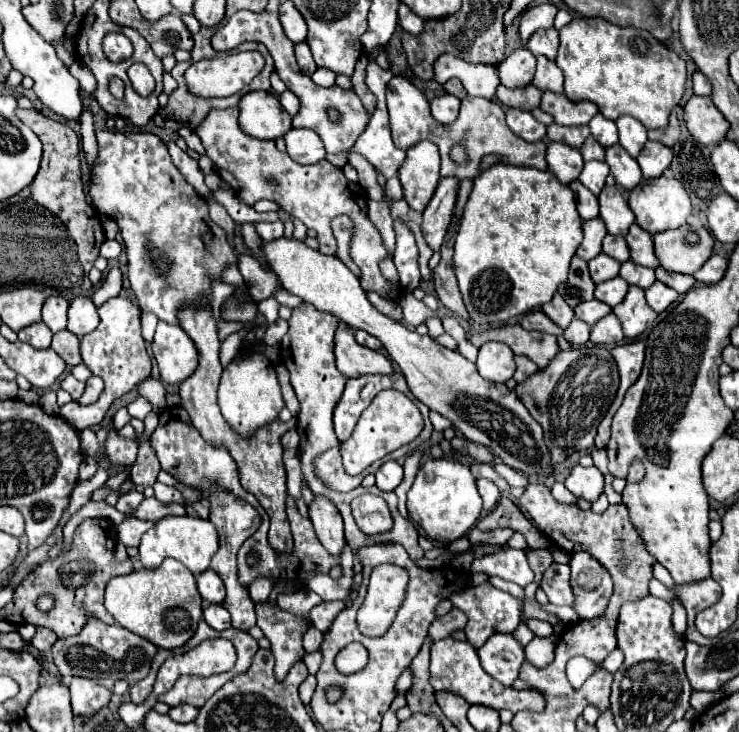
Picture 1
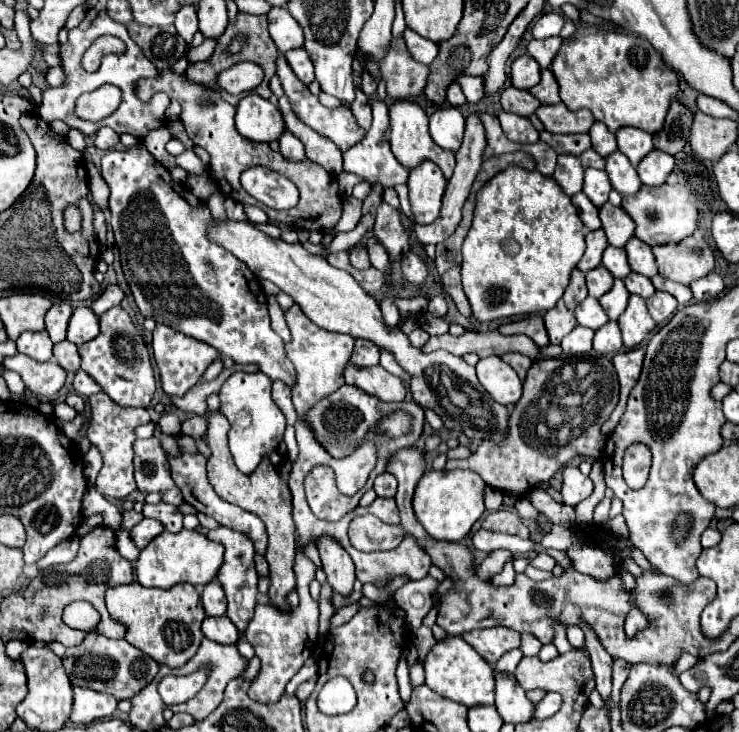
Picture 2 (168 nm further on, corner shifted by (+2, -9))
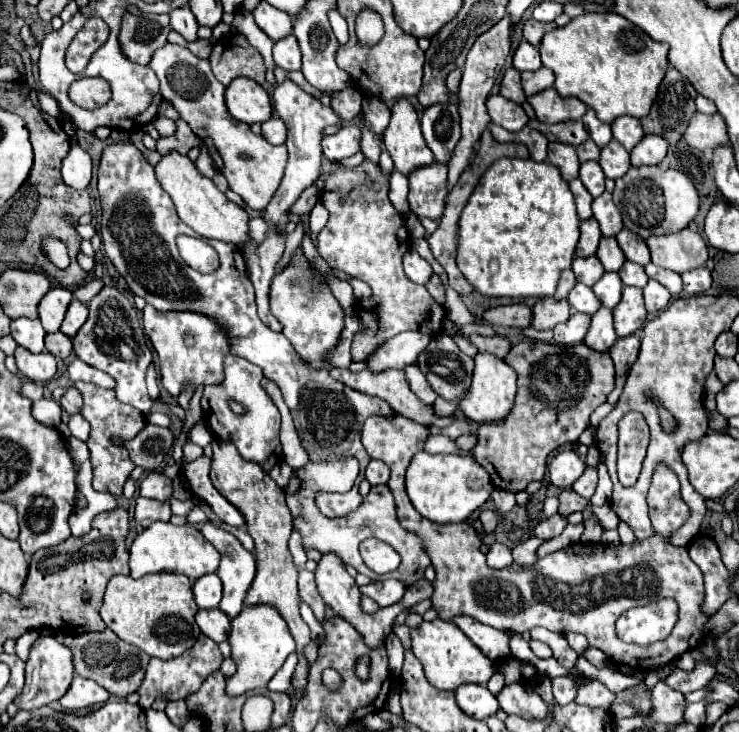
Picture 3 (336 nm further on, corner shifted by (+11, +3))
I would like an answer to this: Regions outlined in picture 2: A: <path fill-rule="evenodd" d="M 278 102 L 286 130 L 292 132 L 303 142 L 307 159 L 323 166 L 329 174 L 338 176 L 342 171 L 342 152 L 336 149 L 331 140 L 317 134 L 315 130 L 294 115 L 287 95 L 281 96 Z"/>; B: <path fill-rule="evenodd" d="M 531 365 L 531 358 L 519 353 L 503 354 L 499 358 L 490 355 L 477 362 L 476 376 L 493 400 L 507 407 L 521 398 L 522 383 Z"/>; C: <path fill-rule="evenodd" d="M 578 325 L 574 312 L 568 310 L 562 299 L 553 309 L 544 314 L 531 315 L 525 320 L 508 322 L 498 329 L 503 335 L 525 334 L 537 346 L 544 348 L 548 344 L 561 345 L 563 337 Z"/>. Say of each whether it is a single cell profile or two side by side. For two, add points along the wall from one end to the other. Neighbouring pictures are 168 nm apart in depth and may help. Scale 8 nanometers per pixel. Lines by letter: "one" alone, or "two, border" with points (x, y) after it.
A: one
B: two, border (499, 358), (516, 373), (521, 383)
C: two, border (542, 314), (544, 327), (550, 342)

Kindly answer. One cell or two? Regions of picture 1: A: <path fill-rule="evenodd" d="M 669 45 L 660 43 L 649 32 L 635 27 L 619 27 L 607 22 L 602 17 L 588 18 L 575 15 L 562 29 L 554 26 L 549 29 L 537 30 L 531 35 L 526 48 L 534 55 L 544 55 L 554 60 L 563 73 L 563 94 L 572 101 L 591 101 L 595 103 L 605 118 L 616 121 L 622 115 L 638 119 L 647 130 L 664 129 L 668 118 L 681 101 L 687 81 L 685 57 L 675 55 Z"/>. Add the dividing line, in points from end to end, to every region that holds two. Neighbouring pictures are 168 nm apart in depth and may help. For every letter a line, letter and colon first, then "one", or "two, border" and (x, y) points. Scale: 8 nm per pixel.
A: two, border (559, 30), (559, 46), (554, 59)

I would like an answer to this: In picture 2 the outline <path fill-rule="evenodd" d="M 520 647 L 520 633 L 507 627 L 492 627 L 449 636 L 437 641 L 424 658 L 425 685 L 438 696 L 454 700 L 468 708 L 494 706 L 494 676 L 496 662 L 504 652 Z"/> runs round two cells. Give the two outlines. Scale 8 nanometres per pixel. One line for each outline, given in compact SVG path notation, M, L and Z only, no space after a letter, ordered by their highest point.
M507 627L472 630L462 637L491 667L504 656L504 652L520 647L520 633Z
M449 636L437 641L424 658L425 685L438 696L454 700L468 708L475 706L494 706L493 669L481 655L469 646L462 636Z

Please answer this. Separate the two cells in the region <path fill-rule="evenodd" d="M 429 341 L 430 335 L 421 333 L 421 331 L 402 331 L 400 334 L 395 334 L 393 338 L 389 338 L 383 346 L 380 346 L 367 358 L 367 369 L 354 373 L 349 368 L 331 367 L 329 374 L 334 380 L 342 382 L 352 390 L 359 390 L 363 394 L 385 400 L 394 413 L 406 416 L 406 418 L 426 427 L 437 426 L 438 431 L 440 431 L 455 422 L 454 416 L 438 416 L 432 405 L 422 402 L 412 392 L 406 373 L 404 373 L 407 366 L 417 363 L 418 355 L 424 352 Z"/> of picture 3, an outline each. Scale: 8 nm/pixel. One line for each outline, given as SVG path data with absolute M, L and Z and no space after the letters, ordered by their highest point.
M402 331L389 338L367 359L367 370L374 374L385 370L404 371L410 364L417 363L418 355L424 352L430 341L430 335L421 331Z
M331 367L329 374L334 380L342 382L342 384L348 386L348 388L352 388L352 390L359 390L359 392L363 392L363 394L369 394L369 396L376 396L376 398L385 400L394 413L406 416L406 418L414 420L414 422L419 422L419 424L423 424L423 426L437 426L438 431L440 431L455 422L454 416L438 416L434 408L432 408L432 405L422 402L422 400L412 392L412 389L410 389L410 383L404 371L390 369L374 374L370 372L370 370L365 369L361 372L354 373L351 372L349 368Z

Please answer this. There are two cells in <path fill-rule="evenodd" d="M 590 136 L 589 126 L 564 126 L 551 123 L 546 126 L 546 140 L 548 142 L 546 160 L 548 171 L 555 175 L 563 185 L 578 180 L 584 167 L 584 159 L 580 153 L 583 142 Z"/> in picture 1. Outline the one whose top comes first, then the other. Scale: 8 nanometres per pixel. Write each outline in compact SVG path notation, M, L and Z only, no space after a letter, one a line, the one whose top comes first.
M554 122L546 126L547 142L567 143L570 147L581 148L589 136L589 126L564 126Z
M548 142L546 160L548 171L567 186L578 180L584 167L580 148L570 147L567 143Z

